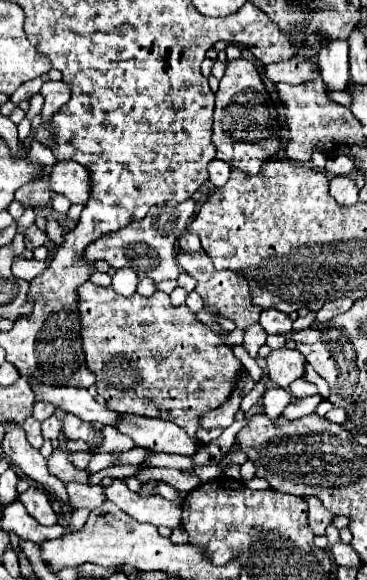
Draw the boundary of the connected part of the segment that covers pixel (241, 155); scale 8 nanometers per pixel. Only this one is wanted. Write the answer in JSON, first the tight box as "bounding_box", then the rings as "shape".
{"bounding_box":[212,57,284,175],"shape":[[[244,57],[226,61],[226,73],[216,91],[214,109],[212,141],[216,145],[216,157],[232,167],[238,167],[240,171],[246,171],[248,175],[258,175],[266,159],[272,159],[284,149],[284,141],[278,131],[282,133],[276,105],[270,99],[254,61]]]}

